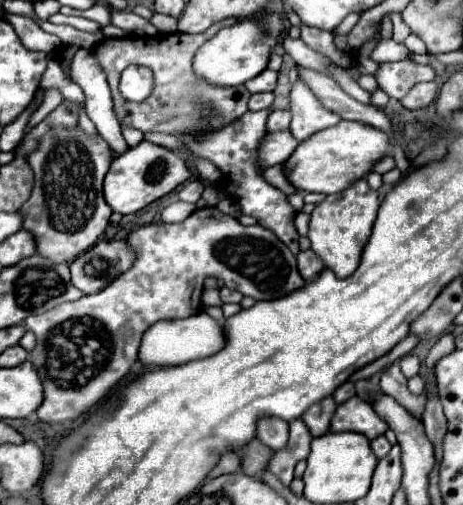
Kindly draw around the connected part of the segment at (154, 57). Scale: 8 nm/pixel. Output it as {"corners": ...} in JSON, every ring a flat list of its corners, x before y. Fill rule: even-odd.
{"corners":[[229,17,225,21,219,21,211,25,205,33,199,35,187,35,187,33,169,33,157,37,123,37,123,39,103,39,95,47,95,55,101,63,101,67,107,73,107,81,111,87,115,113,121,123,127,123,139,131,163,131,163,133,195,133,205,129,219,129,235,121,247,111,247,101,251,93,245,89,245,85,239,87,213,87,205,81,197,79,191,71,193,53,211,39,219,29,229,27,237,23,237,19],[129,65,145,65,151,71,155,71,155,89,143,103,129,103,121,97,117,91,119,75]]}

